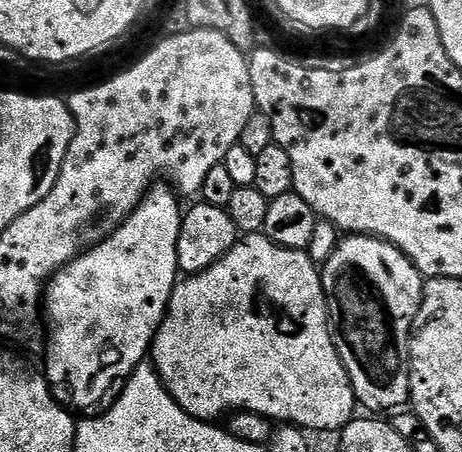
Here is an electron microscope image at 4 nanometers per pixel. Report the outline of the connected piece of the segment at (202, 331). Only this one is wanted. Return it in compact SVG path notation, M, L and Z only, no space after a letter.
M249 234L238 239L237 245L219 262L215 262L202 272L195 272L178 279L175 290L171 294L171 302L165 311L163 322L157 328L151 349L151 363L157 369L166 390L191 414L200 420L220 421L235 412L254 412L274 422L295 424L313 432L340 433L354 419L353 408L358 407L357 396L351 386L351 378L337 353L333 341L333 329L329 327L329 307L325 301L325 291L321 285L321 273L305 250L300 248L284 248L264 234Z

